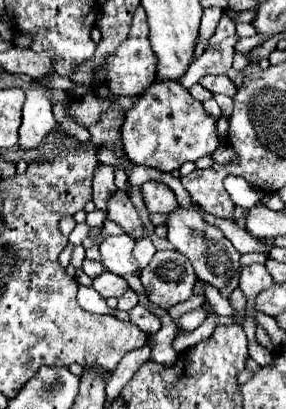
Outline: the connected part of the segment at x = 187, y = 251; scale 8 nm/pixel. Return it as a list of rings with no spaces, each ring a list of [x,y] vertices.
[[[198,204],[190,208],[178,206],[176,210],[172,210],[168,214],[166,228],[168,228],[168,242],[174,246],[174,250],[182,252],[192,262],[200,280],[206,280],[212,286],[222,288],[238,270],[240,254],[236,252],[232,242],[222,234],[220,228],[210,226],[206,220],[202,220],[202,208]]]

